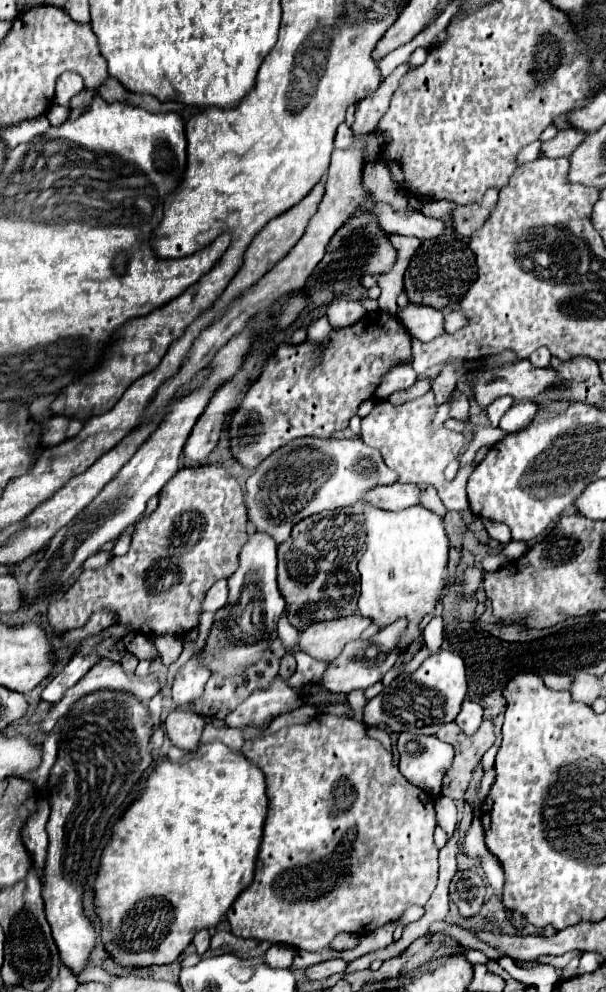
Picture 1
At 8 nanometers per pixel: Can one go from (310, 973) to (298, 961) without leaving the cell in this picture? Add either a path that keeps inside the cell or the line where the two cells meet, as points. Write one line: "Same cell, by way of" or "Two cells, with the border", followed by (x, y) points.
Two cells, with the border (304, 970), (310, 968), (311, 966), (314, 966), (315, 964), (324, 962), (325, 960), (337, 957)

